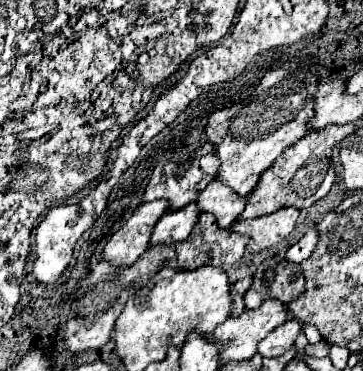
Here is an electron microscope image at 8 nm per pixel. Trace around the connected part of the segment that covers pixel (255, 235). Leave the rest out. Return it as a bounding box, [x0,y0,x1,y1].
[240,207,300,251]

